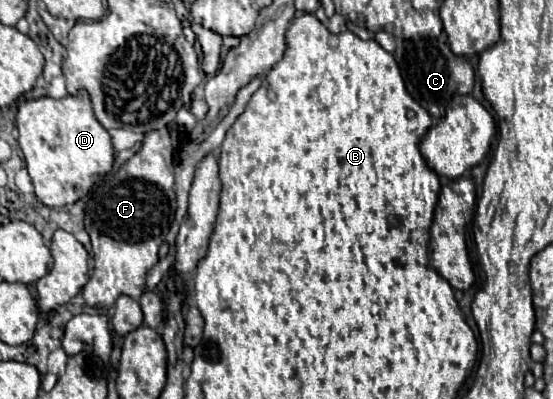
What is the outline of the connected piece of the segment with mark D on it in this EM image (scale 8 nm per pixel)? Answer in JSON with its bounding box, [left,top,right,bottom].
[17,91,113,207]

